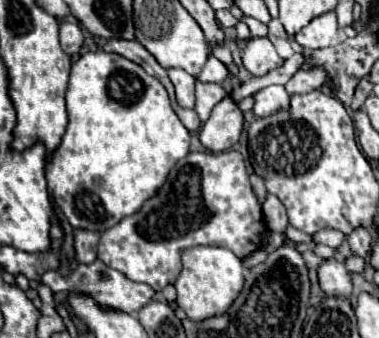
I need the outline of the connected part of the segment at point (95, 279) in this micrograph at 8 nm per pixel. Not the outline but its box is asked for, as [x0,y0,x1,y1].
[42,260,154,314]

